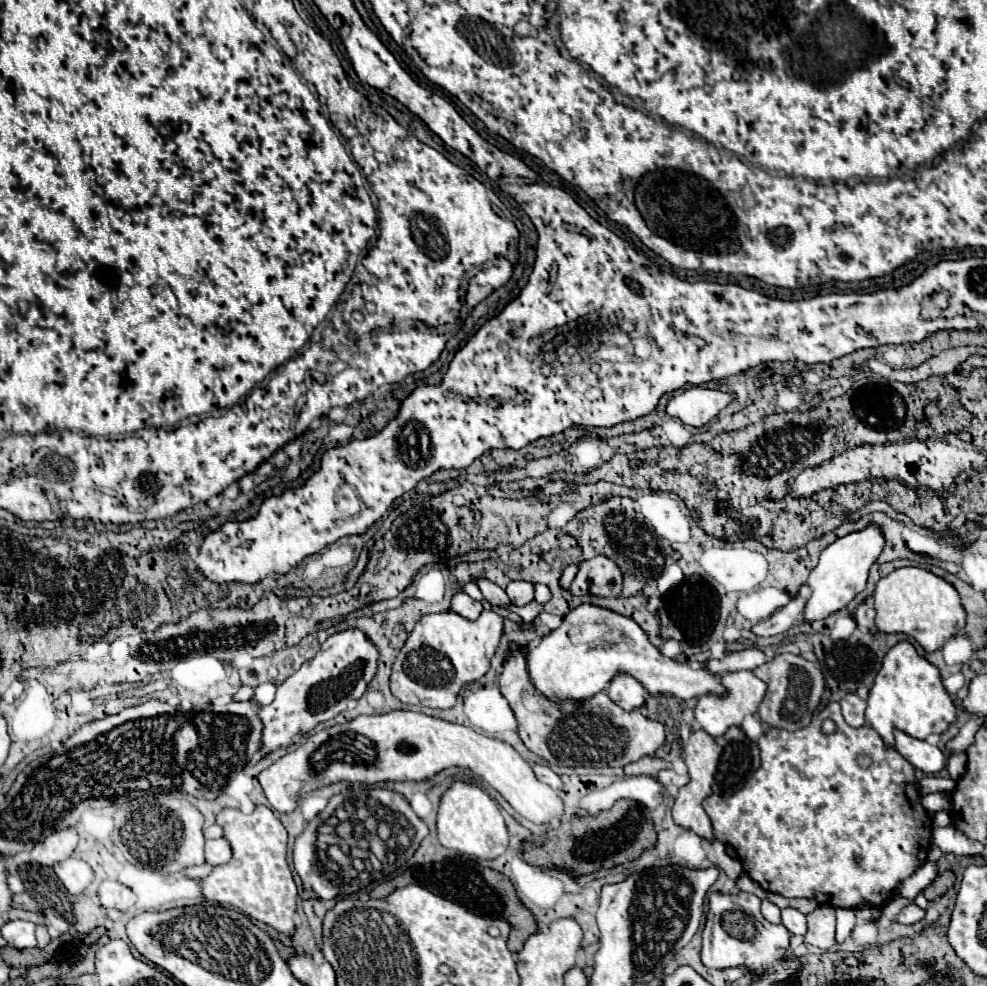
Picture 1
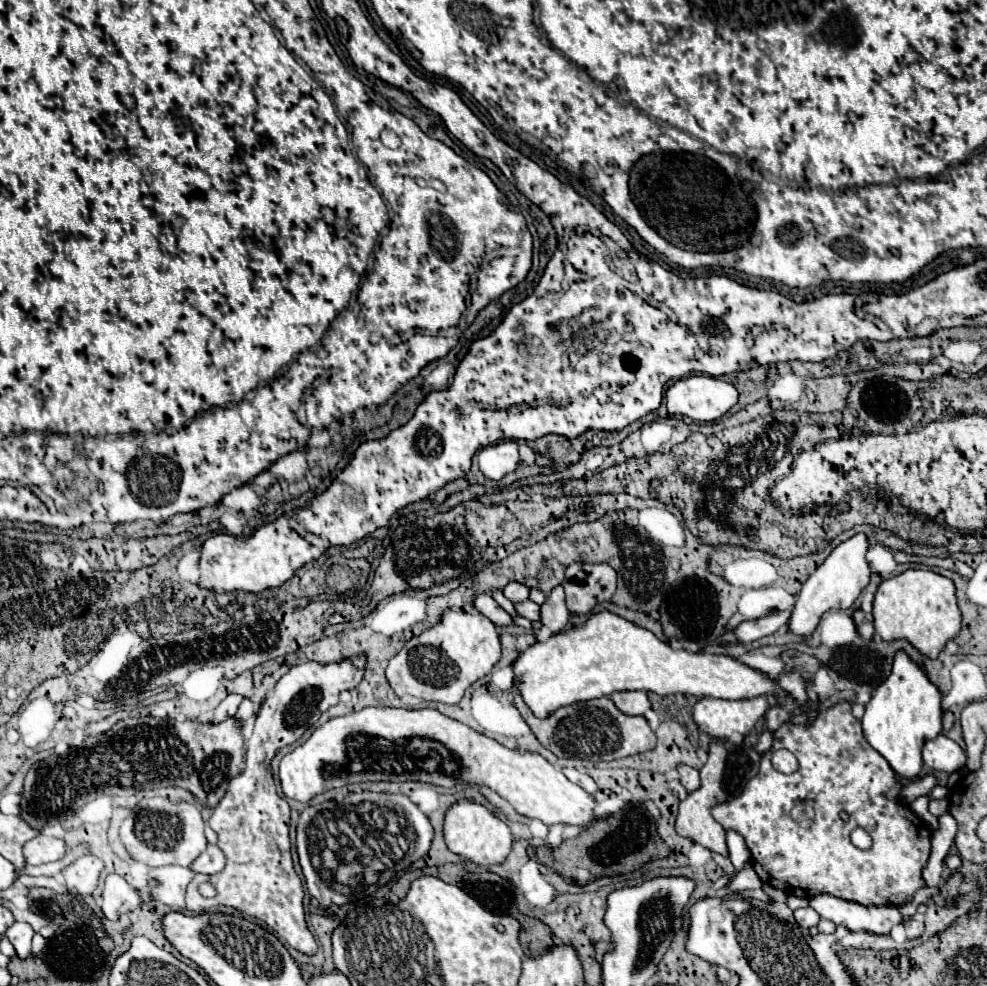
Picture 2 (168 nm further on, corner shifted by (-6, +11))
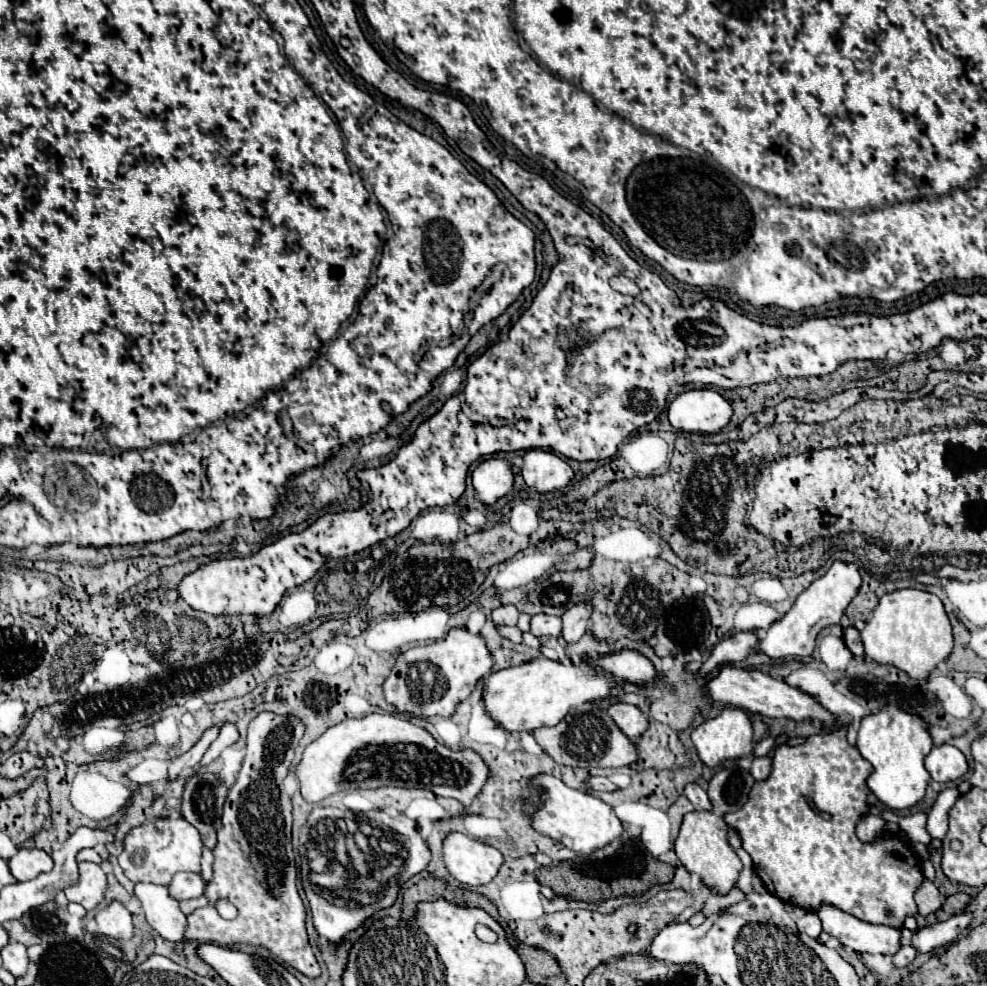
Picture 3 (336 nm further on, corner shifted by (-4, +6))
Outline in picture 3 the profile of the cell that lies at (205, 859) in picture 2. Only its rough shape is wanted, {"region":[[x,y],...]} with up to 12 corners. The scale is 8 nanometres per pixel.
{"region":[[176,873],[170,897],[194,899],[204,893],[204,881],[194,873]]}

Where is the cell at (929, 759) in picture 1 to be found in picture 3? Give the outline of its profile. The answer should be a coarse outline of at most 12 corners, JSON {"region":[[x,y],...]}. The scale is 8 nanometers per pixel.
{"region":[[952,745],[934,747],[926,769],[934,781],[966,775],[968,763]]}

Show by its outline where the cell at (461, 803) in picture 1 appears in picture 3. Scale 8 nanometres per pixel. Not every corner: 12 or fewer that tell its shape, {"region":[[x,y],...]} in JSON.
{"region":[[464,833],[444,839],[444,863],[462,885],[490,883],[504,857]]}

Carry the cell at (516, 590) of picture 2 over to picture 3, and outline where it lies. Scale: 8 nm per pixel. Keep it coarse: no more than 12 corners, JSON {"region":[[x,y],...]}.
{"region":[[502,605],[492,613],[494,627],[516,625],[514,605]]}

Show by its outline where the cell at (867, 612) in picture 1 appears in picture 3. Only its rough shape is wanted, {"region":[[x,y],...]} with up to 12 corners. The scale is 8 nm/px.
{"region":[[844,629],[844,643],[856,661],[864,659],[860,633]]}

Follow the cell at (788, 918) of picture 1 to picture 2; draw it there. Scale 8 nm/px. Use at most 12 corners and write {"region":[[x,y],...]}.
{"region":[[810,906],[794,910],[800,926],[816,926],[820,916]]}

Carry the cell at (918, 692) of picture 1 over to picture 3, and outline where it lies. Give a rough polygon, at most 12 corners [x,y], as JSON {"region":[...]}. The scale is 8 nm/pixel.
{"region":[[894,705],[862,719],[866,785],[884,807],[924,799],[924,721]]}

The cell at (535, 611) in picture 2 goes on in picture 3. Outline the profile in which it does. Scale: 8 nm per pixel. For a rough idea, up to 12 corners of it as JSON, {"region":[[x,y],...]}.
{"region":[[534,615],[532,635],[560,637],[562,621],[552,615]]}

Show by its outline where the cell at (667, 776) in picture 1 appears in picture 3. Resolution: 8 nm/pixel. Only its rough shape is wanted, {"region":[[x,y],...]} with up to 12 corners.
{"region":[[696,783],[686,785],[684,795],[694,809],[710,811],[706,791]]}

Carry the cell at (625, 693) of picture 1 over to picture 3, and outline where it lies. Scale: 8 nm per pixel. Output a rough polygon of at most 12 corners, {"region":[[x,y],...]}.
{"region":[[614,703],[608,715],[632,741],[646,729],[648,719],[636,705]]}

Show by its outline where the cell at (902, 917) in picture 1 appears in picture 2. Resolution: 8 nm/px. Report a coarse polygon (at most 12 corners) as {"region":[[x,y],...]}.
{"region":[[920,918],[904,920],[908,938],[922,936],[924,922]]}

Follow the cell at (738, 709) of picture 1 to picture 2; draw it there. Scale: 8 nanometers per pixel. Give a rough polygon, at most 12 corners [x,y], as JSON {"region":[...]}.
{"region":[[702,698],[696,724],[716,740],[746,736],[770,706],[752,700]]}

